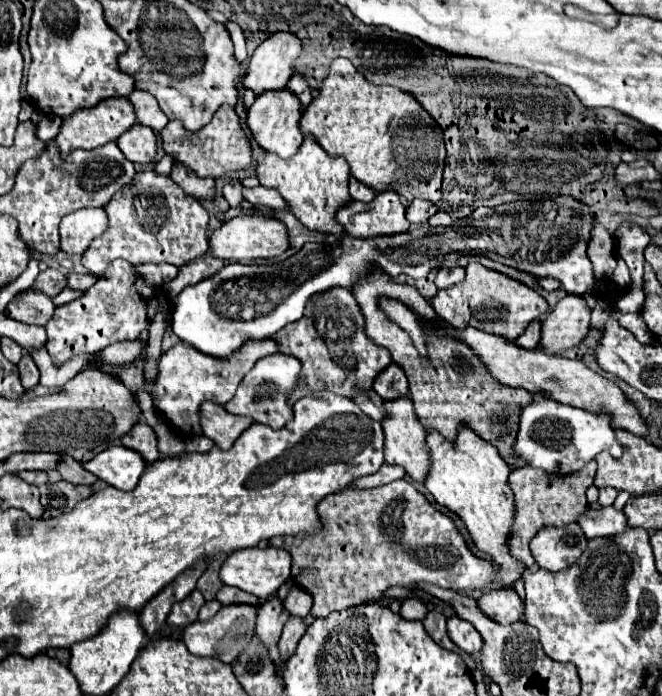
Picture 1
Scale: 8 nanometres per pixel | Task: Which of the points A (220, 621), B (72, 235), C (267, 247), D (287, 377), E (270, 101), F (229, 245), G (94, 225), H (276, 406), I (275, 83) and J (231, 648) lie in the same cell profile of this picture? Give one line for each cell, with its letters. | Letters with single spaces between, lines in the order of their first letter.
A J
B G
C F
D H
E
I

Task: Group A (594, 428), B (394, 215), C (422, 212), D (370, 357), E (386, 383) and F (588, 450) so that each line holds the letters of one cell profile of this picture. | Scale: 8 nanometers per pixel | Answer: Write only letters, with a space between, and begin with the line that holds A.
A F
B
C
D
E

